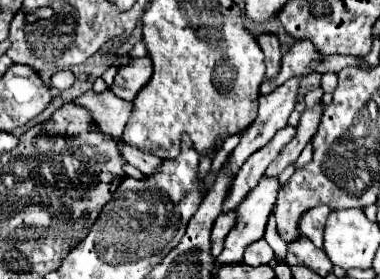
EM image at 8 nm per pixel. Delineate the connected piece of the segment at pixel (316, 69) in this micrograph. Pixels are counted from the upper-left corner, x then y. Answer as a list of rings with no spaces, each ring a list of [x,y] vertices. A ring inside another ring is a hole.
[[[299,39],[285,55],[281,63],[281,77],[277,77],[277,85],[281,81],[287,81],[297,75],[309,75],[309,73],[325,73],[333,71],[339,73],[347,65],[355,65],[357,61],[345,61],[343,55],[331,55],[323,57],[311,41]]]

